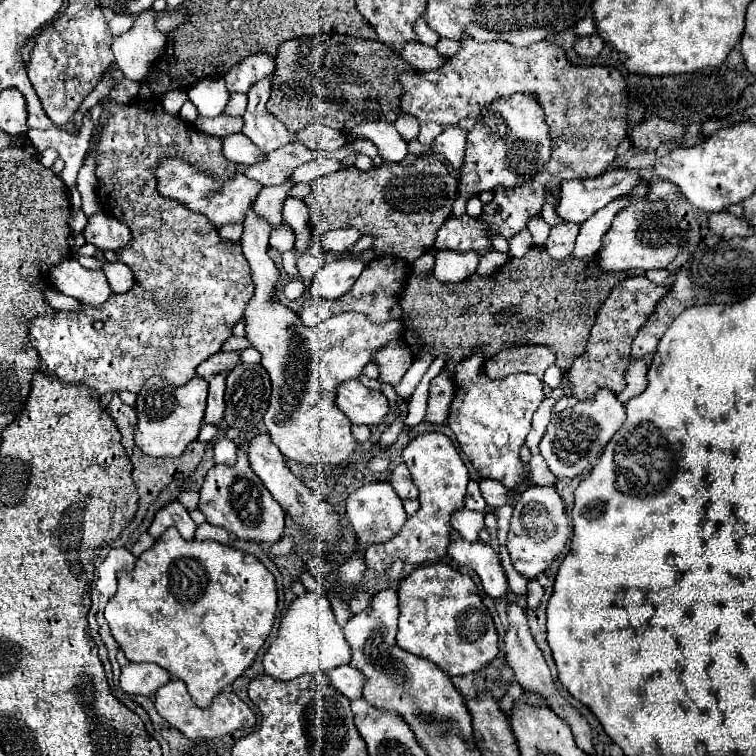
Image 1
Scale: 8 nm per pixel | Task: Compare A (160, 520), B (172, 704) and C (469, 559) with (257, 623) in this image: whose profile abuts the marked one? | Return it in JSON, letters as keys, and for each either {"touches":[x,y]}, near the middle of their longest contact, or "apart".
{"A":{"touches":[178,531]},"B":{"touches":[191,695]},"C":"apart"}

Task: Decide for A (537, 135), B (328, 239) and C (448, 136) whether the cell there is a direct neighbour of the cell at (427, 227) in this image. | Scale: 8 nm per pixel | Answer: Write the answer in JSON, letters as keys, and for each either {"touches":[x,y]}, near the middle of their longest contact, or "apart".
{"A":{"touches":[456,197]},"B":{"touches":[337,229]},"C":{"touches":[454,175]}}

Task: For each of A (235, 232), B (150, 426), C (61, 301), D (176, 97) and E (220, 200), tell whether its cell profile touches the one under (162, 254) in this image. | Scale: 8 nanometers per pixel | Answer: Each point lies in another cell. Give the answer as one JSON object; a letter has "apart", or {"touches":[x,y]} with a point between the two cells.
{"A":{"touches":[225,240]},"B":{"touches":[165,380]},"C":{"touches":[70,311]},"D":{"touches":[165,110]},"E":{"touches":[179,200]}}

